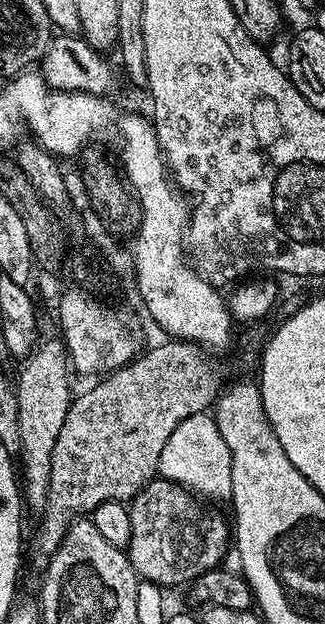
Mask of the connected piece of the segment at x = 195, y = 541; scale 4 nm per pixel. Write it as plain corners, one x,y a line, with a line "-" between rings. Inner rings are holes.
156,477
138,491
130,500
131,540
126,545
127,558
131,560
136,576
140,580
156,583
158,587
170,589
190,584
207,571
220,566
229,550
229,525
213,515
203,512
204,504
183,487
168,479

